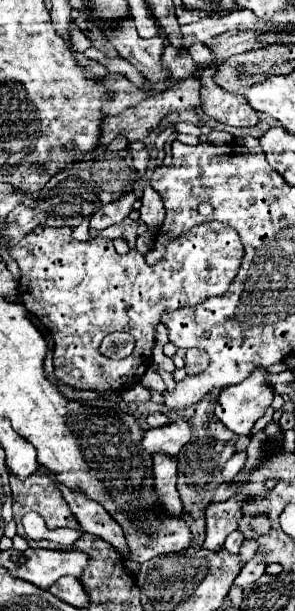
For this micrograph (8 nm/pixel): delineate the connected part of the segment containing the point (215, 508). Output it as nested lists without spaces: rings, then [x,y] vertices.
[[[236,493],[230,499],[222,503],[214,503],[206,509],[206,541],[204,549],[220,551],[224,545],[224,539],[236,531],[238,521],[242,517],[242,505],[250,501],[256,495],[248,493]]]

